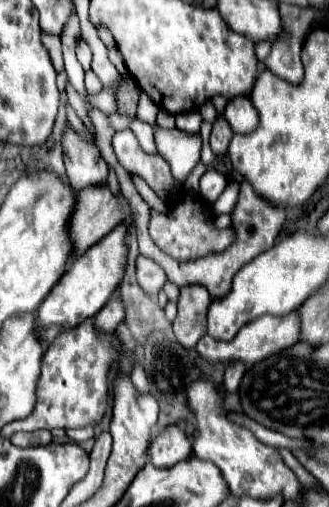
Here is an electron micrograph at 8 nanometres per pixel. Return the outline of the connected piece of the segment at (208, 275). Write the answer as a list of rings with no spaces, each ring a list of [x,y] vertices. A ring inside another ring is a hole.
[[[93,109],[91,113],[91,121],[95,125],[95,145],[97,149],[103,153],[103,159],[107,161],[107,165],[115,171],[117,179],[119,179],[119,185],[121,185],[121,193],[123,197],[127,197],[127,201],[131,201],[131,217],[133,217],[133,223],[135,223],[135,231],[137,231],[137,241],[139,241],[139,253],[153,259],[155,263],[159,263],[167,277],[177,285],[189,285],[189,283],[201,283],[209,289],[211,297],[223,297],[229,289],[231,289],[231,279],[233,275],[245,265],[249,263],[253,257],[257,257],[259,253],[263,253],[265,249],[271,249],[273,243],[275,243],[275,237],[279,235],[283,223],[285,223],[285,207],[281,205],[271,205],[267,203],[267,199],[259,197],[255,193],[255,189],[249,185],[249,183],[241,183],[241,191],[239,191],[239,201],[233,209],[233,227],[237,231],[237,241],[227,247],[225,251],[221,253],[213,253],[213,255],[207,255],[207,257],[201,257],[197,261],[189,261],[189,263],[177,263],[175,265],[175,259],[169,257],[167,253],[163,253],[155,241],[151,241],[149,237],[149,231],[147,231],[147,223],[149,223],[149,205],[145,203],[145,199],[139,195],[139,191],[135,189],[133,181],[131,181],[131,173],[127,169],[121,167],[121,163],[117,161],[115,153],[113,153],[113,147],[111,147],[111,137],[113,137],[113,127],[109,125],[107,121],[107,115],[99,109]]]

